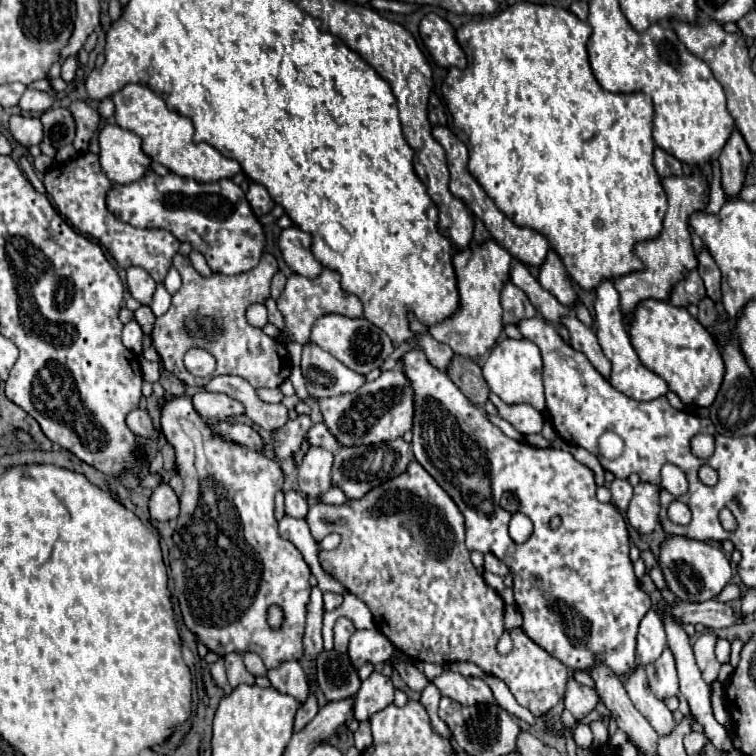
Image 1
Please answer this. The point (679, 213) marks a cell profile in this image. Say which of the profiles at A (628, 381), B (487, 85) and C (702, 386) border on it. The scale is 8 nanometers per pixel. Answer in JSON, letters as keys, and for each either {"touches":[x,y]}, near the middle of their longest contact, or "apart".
{"A":{"touches":[618,304]},"B":{"touches":[648,240]},"C":{"touches":[646,300]}}

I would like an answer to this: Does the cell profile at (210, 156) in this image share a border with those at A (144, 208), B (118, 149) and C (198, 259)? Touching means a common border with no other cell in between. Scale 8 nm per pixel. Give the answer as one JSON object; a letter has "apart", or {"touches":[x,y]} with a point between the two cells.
{"A":{"touches":[197,179]},"B":{"touches":[138,137]},"C":"apart"}

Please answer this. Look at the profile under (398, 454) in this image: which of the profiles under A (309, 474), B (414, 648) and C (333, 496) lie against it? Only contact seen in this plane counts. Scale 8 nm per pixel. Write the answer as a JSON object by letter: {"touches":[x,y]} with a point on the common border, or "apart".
{"A":{"touches":[332,470]},"B":{"touches":[383,482]},"C":{"touches":[342,490]}}

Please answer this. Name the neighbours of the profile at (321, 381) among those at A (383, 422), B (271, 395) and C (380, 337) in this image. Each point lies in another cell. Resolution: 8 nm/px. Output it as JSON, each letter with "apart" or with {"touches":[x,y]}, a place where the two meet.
{"A":{"touches":[343,393]},"B":"apart","C":{"touches":[337,358]}}

